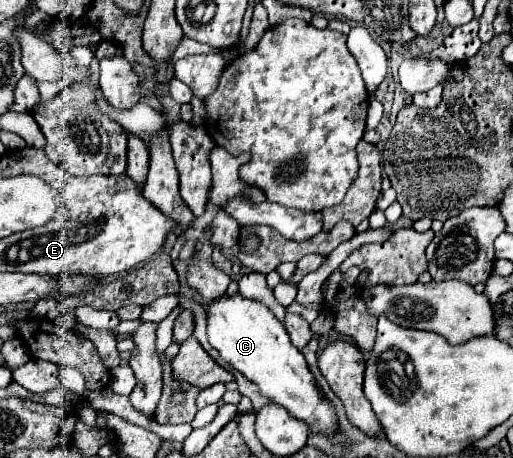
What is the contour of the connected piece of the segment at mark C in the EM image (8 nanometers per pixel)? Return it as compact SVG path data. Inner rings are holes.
M219 295L207 303L207 339L213 349L249 381L259 385L261 395L285 407L289 415L305 421L313 433L333 435L337 429L335 409L321 395L303 353L289 341L285 325L259 301L243 295Z

